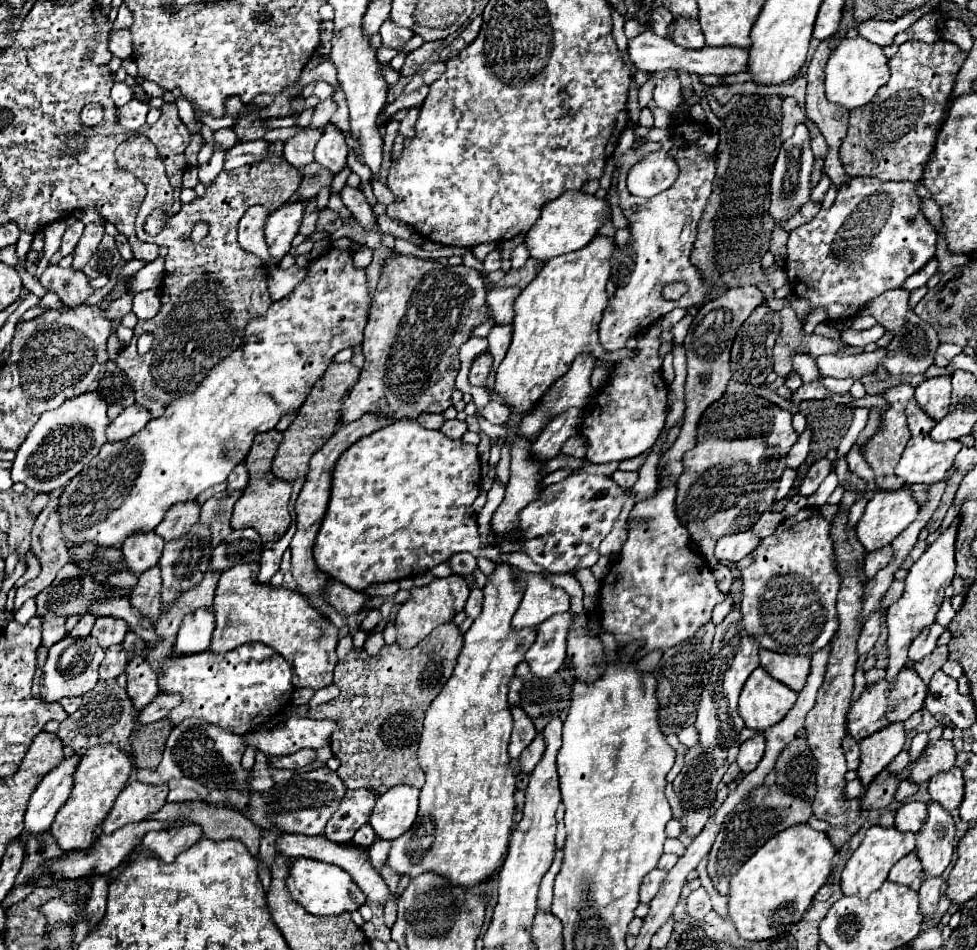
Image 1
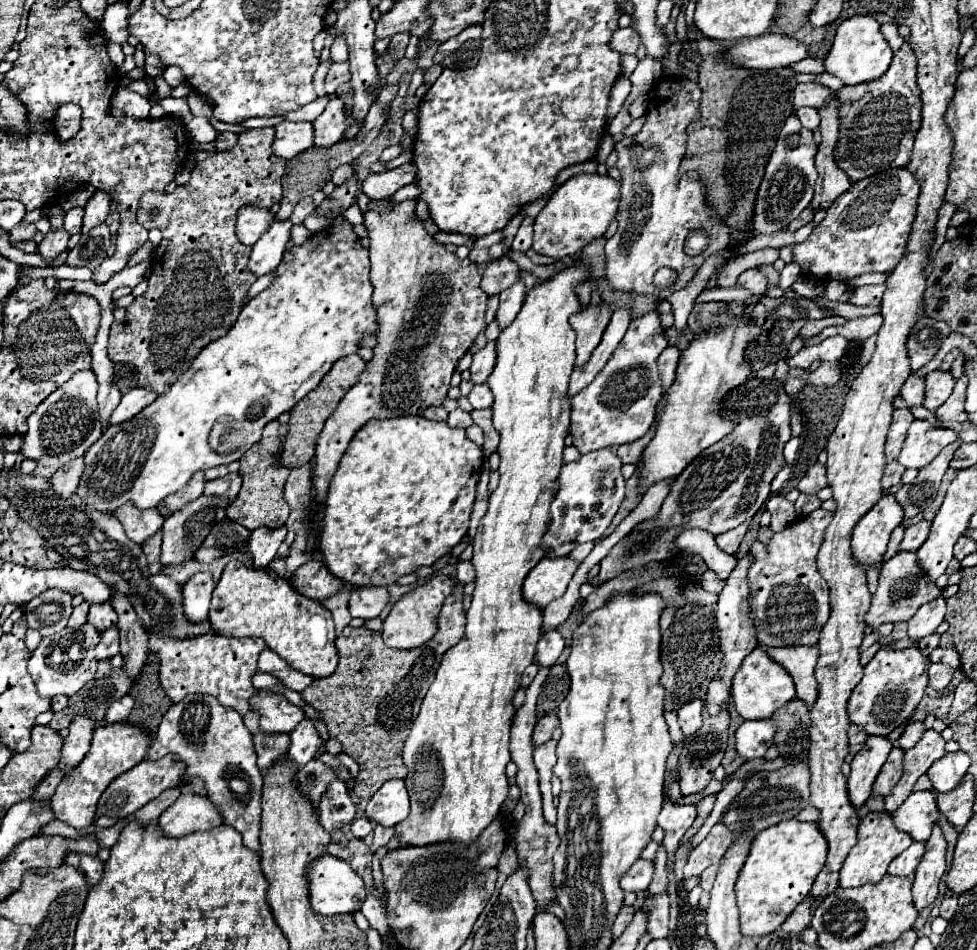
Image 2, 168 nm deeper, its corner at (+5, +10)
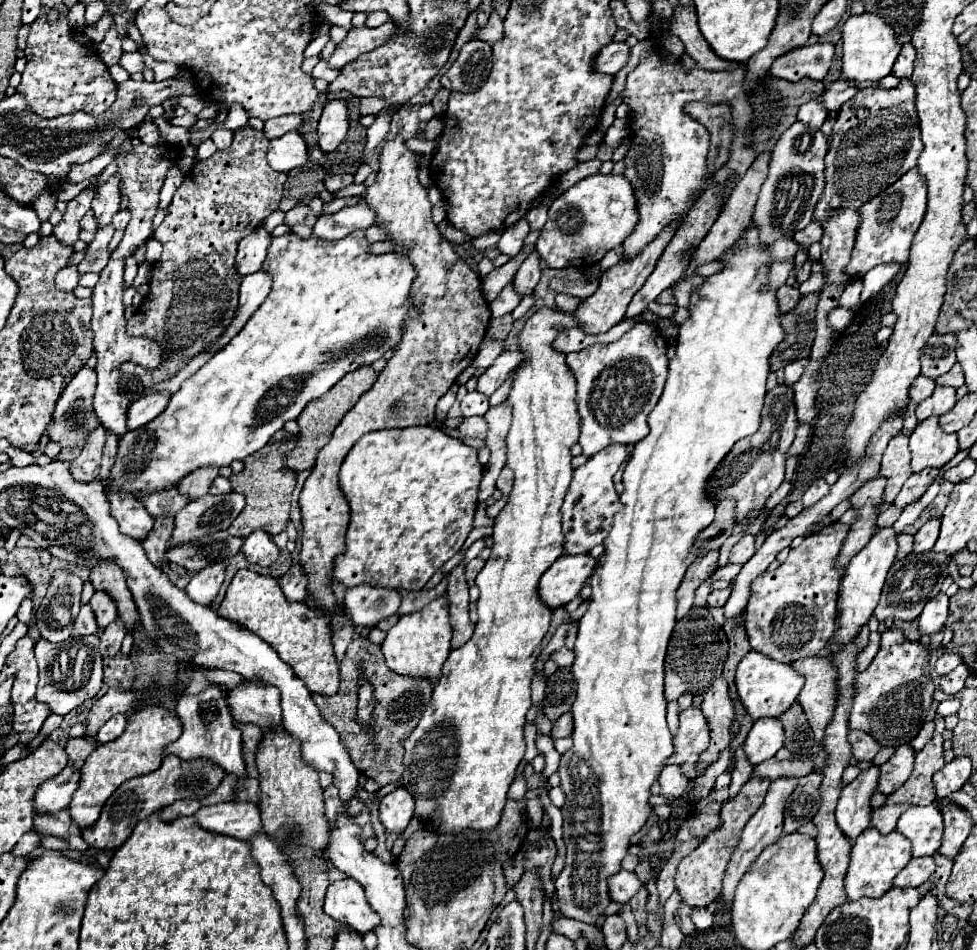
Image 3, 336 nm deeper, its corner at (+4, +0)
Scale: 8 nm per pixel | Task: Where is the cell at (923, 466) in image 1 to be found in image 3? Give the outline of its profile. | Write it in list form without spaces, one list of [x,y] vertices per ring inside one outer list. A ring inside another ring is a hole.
[[[929,417],[915,427],[909,437],[909,447],[913,453],[913,473],[923,471],[925,467],[943,467],[959,451],[957,435],[941,431],[937,417]]]

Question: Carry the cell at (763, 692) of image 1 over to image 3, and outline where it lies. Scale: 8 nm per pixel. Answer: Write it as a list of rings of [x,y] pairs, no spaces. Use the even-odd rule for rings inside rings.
[[[751,649],[737,667],[735,683],[737,683],[737,691],[739,691],[739,697],[741,697],[747,713],[757,721],[763,717],[779,717],[785,709],[789,709],[795,703],[797,695],[801,693],[805,677],[801,673],[797,673],[791,665],[773,661],[765,655],[761,655],[759,651]]]

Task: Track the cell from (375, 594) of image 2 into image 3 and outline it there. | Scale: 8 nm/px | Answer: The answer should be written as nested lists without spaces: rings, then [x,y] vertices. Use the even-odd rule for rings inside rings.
[[[357,585],[345,591],[343,605],[355,627],[375,627],[399,609],[401,595],[397,589]]]

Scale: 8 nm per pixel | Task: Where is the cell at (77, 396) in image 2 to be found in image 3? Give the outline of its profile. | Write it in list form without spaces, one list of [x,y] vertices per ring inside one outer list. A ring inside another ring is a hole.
[[[87,365],[79,369],[79,373],[73,377],[73,381],[67,385],[65,393],[57,401],[55,413],[53,413],[53,423],[49,425],[51,441],[61,443],[61,447],[81,447],[85,443],[85,437],[93,431],[93,425],[101,425],[93,413],[93,385],[97,385],[97,373],[89,369]]]

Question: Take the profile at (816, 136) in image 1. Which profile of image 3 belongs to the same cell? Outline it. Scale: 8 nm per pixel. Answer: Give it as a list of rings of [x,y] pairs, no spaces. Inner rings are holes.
[[[809,101],[805,105],[799,107],[797,119],[805,125],[813,125],[813,127],[821,127],[823,121],[827,119],[827,109],[819,103],[819,101]]]

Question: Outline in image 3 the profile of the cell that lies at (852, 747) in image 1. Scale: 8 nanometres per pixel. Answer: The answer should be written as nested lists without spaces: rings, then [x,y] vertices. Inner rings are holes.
[[[849,731],[847,741],[851,743],[853,755],[861,761],[871,761],[877,755],[877,751],[881,749],[881,745],[865,731]]]

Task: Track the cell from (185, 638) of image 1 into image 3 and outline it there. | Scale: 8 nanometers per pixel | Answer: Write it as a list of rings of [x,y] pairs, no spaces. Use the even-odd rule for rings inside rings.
[[[221,563],[209,565],[191,577],[185,591],[199,605],[209,605],[215,599],[215,595],[219,593],[223,579],[225,579],[225,565],[221,565]]]

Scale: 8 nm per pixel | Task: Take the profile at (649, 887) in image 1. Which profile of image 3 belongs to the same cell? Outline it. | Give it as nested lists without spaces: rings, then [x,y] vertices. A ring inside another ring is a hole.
[[[617,871],[609,877],[609,899],[615,903],[627,903],[641,889],[641,881],[631,871]]]

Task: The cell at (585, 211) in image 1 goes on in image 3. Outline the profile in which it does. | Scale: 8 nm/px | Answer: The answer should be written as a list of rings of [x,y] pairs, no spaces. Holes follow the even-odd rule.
[[[595,173],[569,187],[551,203],[549,219],[541,229],[535,249],[551,269],[585,269],[597,265],[607,251],[619,247],[633,233],[637,221],[639,213],[631,181],[625,175]]]

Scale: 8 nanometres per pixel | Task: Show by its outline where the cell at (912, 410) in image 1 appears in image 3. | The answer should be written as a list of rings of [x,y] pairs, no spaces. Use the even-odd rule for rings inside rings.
[[[919,375],[919,377],[915,377],[915,381],[909,389],[909,399],[915,403],[921,403],[923,399],[927,399],[933,393],[933,389],[935,389],[935,381],[925,375]]]

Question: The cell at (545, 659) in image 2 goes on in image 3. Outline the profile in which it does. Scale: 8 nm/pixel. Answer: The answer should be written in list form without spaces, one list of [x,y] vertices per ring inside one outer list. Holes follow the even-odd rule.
[[[561,647],[559,651],[555,651],[555,653],[551,655],[551,659],[553,659],[553,661],[559,665],[559,667],[571,667],[571,665],[573,665],[575,655],[573,655],[573,651],[571,651],[571,649]]]

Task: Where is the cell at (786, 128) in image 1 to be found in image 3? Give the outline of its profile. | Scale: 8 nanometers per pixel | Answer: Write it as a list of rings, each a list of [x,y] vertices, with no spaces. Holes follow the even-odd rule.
[[[839,79],[837,83],[833,83],[817,101],[821,101],[827,109],[829,109],[829,113],[835,113],[845,101],[849,101],[855,93],[859,91],[859,87],[857,87],[857,83],[853,83],[853,81],[847,81],[847,79]]]

